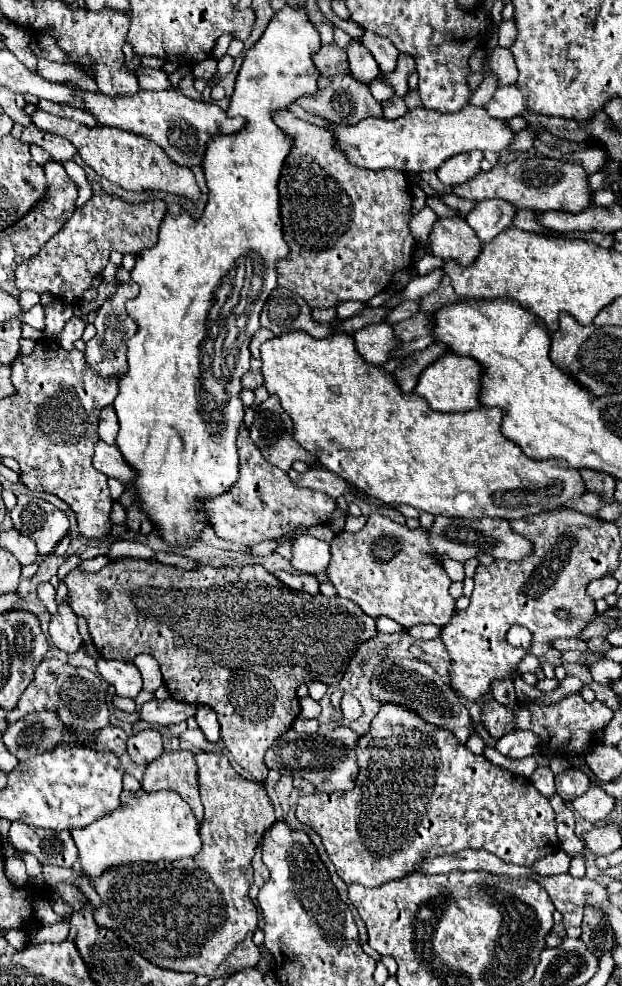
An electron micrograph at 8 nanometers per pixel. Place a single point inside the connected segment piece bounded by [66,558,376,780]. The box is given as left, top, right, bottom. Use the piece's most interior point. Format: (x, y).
(235, 638)

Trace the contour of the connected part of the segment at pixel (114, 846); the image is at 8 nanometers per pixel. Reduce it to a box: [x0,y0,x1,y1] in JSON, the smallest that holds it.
[72,788,202,878]

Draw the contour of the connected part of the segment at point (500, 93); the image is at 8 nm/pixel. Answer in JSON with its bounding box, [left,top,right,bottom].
[486,84,528,120]

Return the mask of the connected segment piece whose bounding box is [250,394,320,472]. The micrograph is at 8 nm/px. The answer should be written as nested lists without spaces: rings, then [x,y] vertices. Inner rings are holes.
[[[268,396],[256,410],[254,422],[250,426],[250,438],[262,452],[262,456],[278,466],[280,470],[290,470],[296,460],[306,462],[308,466],[320,466],[316,456],[310,456],[300,444],[294,440],[294,426],[290,416],[282,410],[278,396]]]

